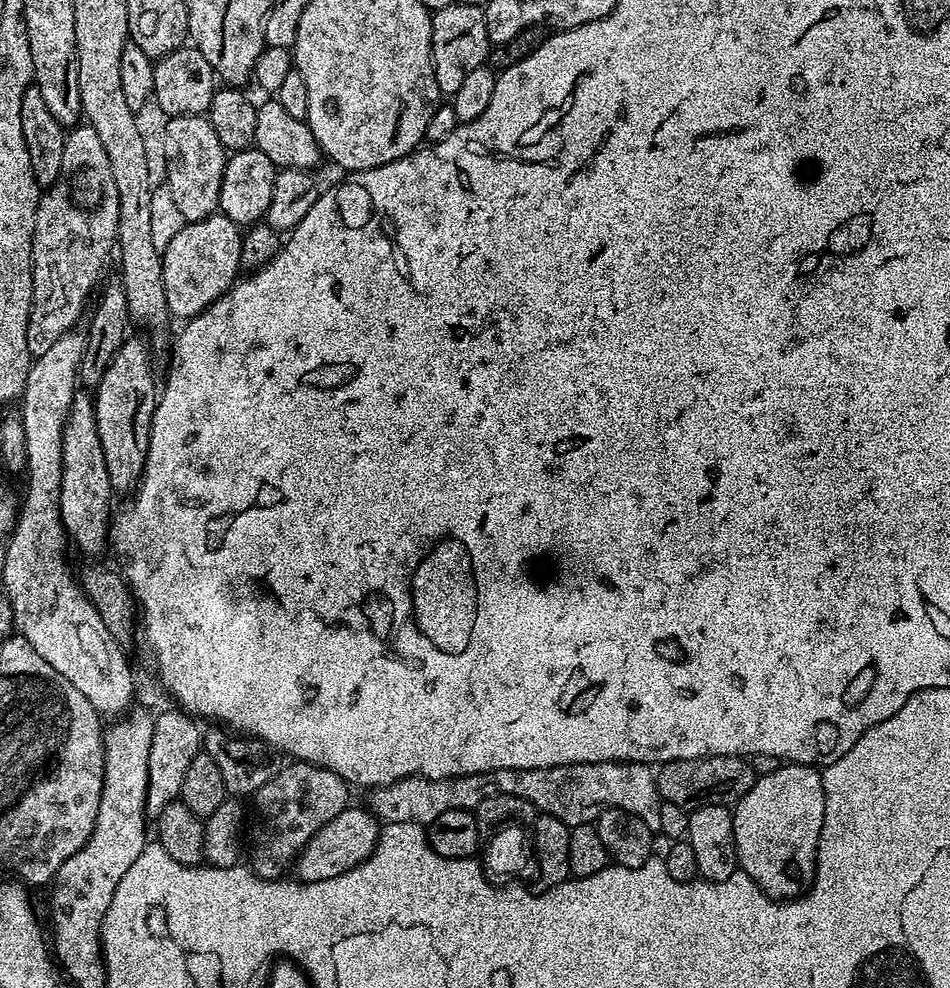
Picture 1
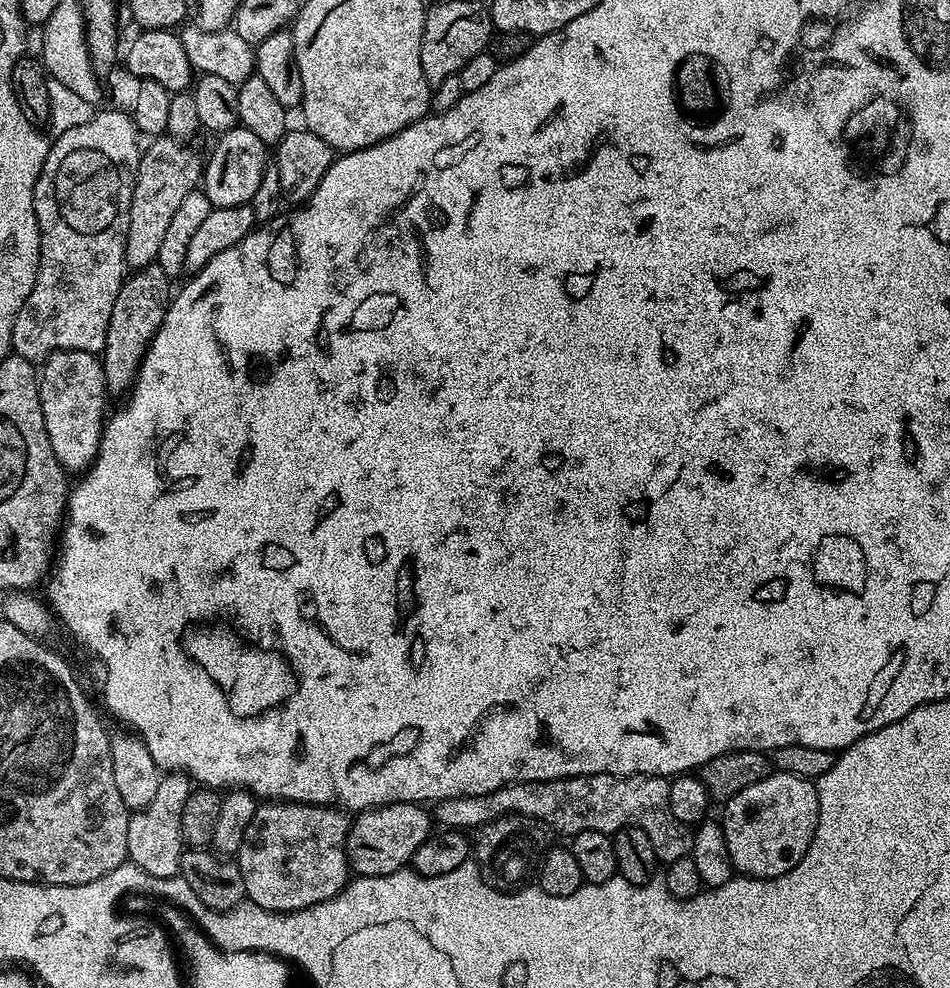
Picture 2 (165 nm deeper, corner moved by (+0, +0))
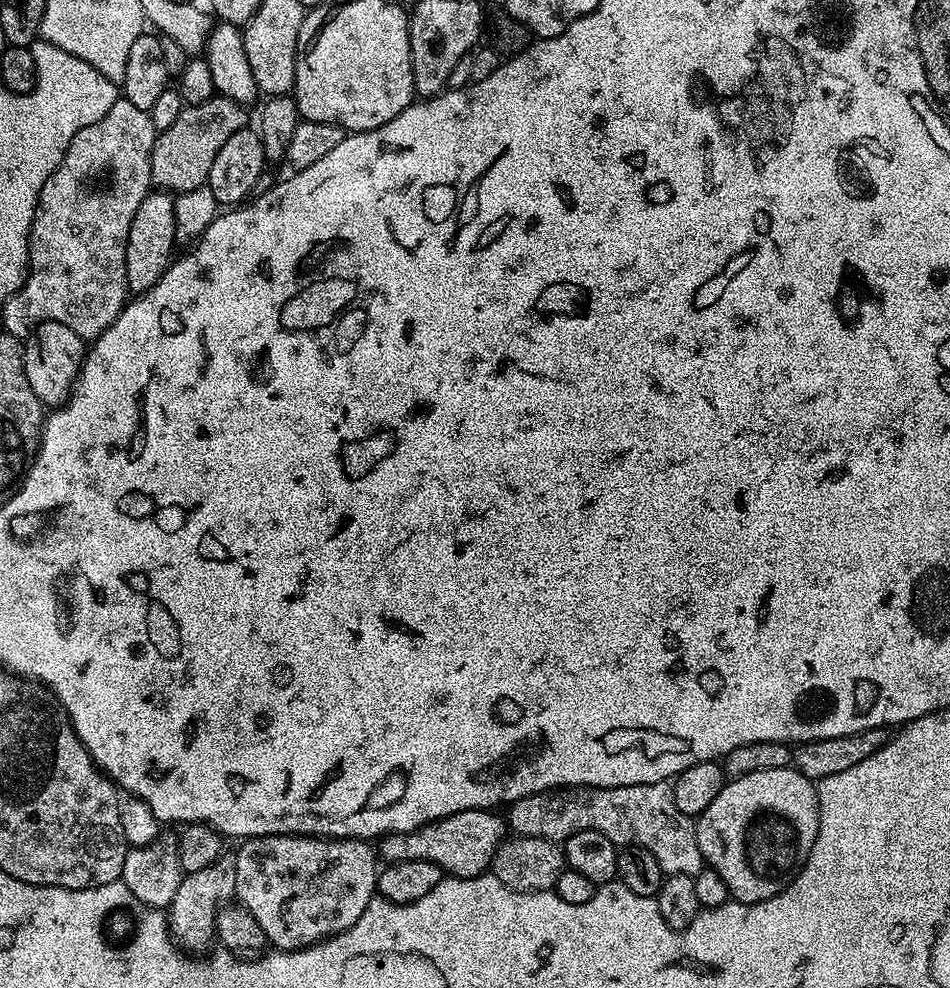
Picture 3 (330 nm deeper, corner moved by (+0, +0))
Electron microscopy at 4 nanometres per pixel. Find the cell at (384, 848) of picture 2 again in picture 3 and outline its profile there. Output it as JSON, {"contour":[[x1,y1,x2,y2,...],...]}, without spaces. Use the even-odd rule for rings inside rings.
{"contour":[[486,808,462,810,441,820,423,824,418,830,389,832,378,844,378,852,388,864,411,860,434,862,447,875,458,878,483,876,491,869,498,846,506,839,506,820,503,815]]}

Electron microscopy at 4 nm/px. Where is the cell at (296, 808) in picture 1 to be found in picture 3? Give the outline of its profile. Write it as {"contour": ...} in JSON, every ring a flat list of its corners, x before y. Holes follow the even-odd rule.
{"contour":[[254,836,243,841,240,849,234,852,236,857,236,869,238,870,238,882,236,883,235,899,254,916,258,926,262,926,267,943,273,949,282,952,294,952,297,948,309,948,312,944,328,939,345,932,358,918,362,918,362,910,370,906,373,896,378,892,378,852,369,841,366,840,338,840,331,836]]}

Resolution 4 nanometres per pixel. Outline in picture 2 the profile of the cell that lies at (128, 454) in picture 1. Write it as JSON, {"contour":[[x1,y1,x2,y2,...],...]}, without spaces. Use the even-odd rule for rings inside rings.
{"contour":[[158,263,145,268,135,269,125,279,118,290,118,298,114,298,114,310,110,310,110,326,106,330,106,346,102,353,104,365,104,387,109,393,127,393,136,383,136,375,140,372,140,364,148,352,154,334,164,325,168,313,171,288,170,278]]}

